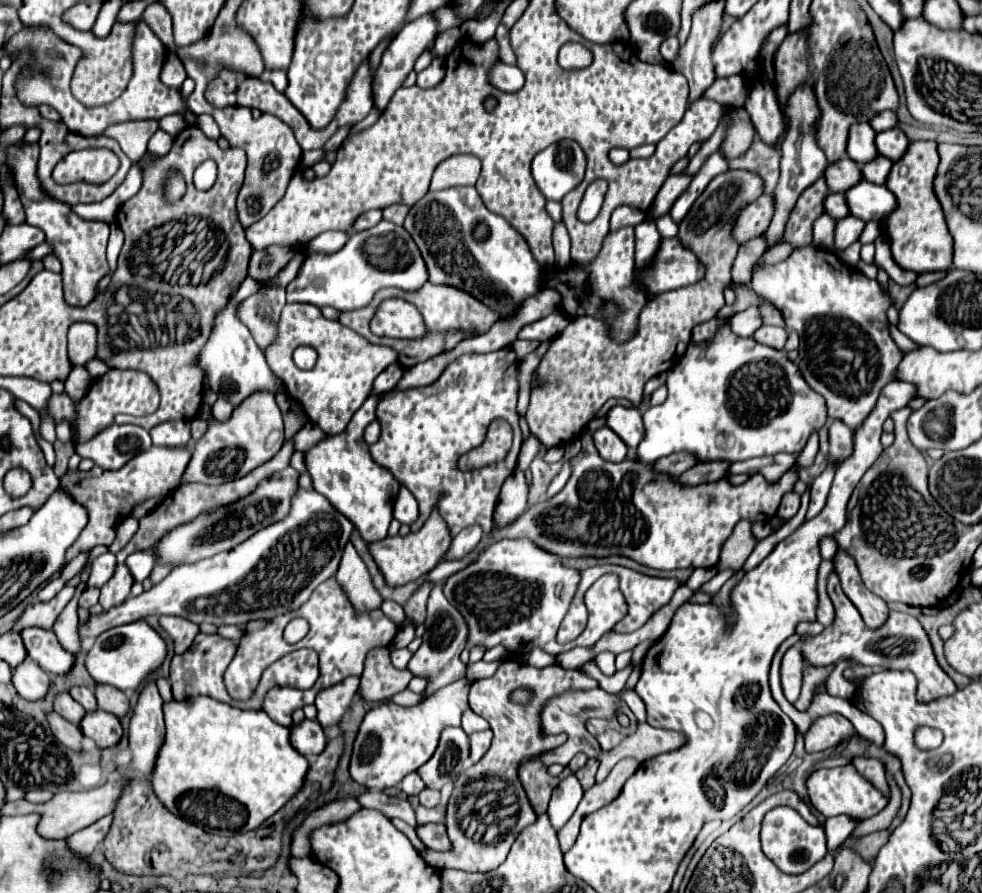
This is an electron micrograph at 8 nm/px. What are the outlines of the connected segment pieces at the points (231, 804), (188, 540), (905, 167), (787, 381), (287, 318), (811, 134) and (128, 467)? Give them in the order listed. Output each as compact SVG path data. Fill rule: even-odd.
M190 695L184 701L164 703L166 737L152 771L152 789L166 809L184 821L198 825L212 835L238 835L256 829L272 817L290 797L294 797L308 771L304 755L296 753L288 741L288 729L270 721L264 711L242 711L212 697Z
M286 467L278 473L274 473L272 477L260 481L258 487L250 495L246 495L230 505L220 505L216 509L210 509L186 525L174 527L152 549L136 551L126 559L126 565L132 571L132 577L138 583L142 583L152 573L154 565L176 565L178 567L184 563L196 563L196 561L212 557L216 553L234 549L236 545L244 543L256 531L284 519L288 515L292 491L296 491L296 487L298 487L298 473L292 467Z
M912 141L906 153L894 161L884 183L896 197L896 209L880 221L882 237L888 241L894 261L902 269L918 275L928 271L946 271L952 265L952 237L932 189L938 161L940 157L934 141Z
M728 321L716 329L712 351L688 351L680 363L668 371L666 385L666 403L648 407L642 415L646 435L636 449L636 457L644 463L654 463L656 459L678 451L696 453L700 461L716 461L716 457L744 461L776 453L798 453L804 449L810 433L826 423L824 397L808 389L798 367L786 357L786 351L776 351L754 339L734 335Z
M296 303L296 305L286 305L284 311L282 311L282 317L280 317L280 323L278 323L278 339L274 345L268 347L266 351L266 361L270 365L270 369L274 371L276 377L282 379L284 383L284 389L286 389L286 395L290 399L294 399L296 403L302 405L304 413L308 415L308 419L312 423L316 423L326 435L336 435L336 433L342 433L348 425L348 421L352 419L352 415L360 409L360 405L366 401L370 389L372 389L372 383L374 379L392 363L396 363L396 351L390 349L390 347L380 347L380 345L372 345L368 343L362 335L354 333L352 329L340 325L338 321L330 321L330 319L324 319L320 309L316 309L314 305L302 305L302 303ZM300 345L310 345L316 349L318 353L318 361L314 365L314 369L310 371L302 371L298 369L294 363L292 363L292 353L296 347Z
M806 83L798 85L784 103L784 115L788 117L788 133L786 133L782 145L780 145L780 157L782 157L780 159L780 181L778 181L774 193L772 193L772 197L774 197L774 217L772 217L770 227L764 233L766 243L768 243L766 249L772 249L782 241L782 235L784 235L784 229L786 229L786 223L788 223L788 215L790 215L792 207L796 205L798 197L802 195L802 191L806 187L810 187L816 179L820 179L824 169L828 167L828 159L816 143L816 127L818 127L818 121L822 117L822 111L818 107L814 89Z
M152 445L148 451L136 455L118 471L106 471L102 467L92 467L88 473L72 471L60 479L62 489L66 489L80 505L88 509L90 521L86 529L80 533L76 545L72 545L66 553L66 559L76 557L82 551L90 551L96 545L112 545L116 537L116 527L124 517L130 515L130 509L144 499L150 497L166 497L178 487L178 481L190 461L192 451L188 447L156 447Z

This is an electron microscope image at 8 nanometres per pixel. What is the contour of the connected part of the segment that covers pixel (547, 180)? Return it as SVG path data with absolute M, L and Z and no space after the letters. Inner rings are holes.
M564 139L540 151L532 161L532 175L546 199L560 201L582 179L586 169L586 155L582 147Z

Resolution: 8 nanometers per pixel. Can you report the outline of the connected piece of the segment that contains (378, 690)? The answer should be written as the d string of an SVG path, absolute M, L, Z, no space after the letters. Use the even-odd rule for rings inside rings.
M372 649L364 675L360 677L358 695L362 701L390 701L392 695L406 689L410 679L412 673L392 667L388 649Z

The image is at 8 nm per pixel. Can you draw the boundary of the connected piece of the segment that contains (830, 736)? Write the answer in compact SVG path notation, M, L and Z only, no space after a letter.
M832 713L832 715L826 715L826 717L818 717L816 721L812 721L810 729L804 735L806 751L808 753L824 751L828 747L838 745L842 739L850 737L852 733L854 733L852 723L842 715Z

